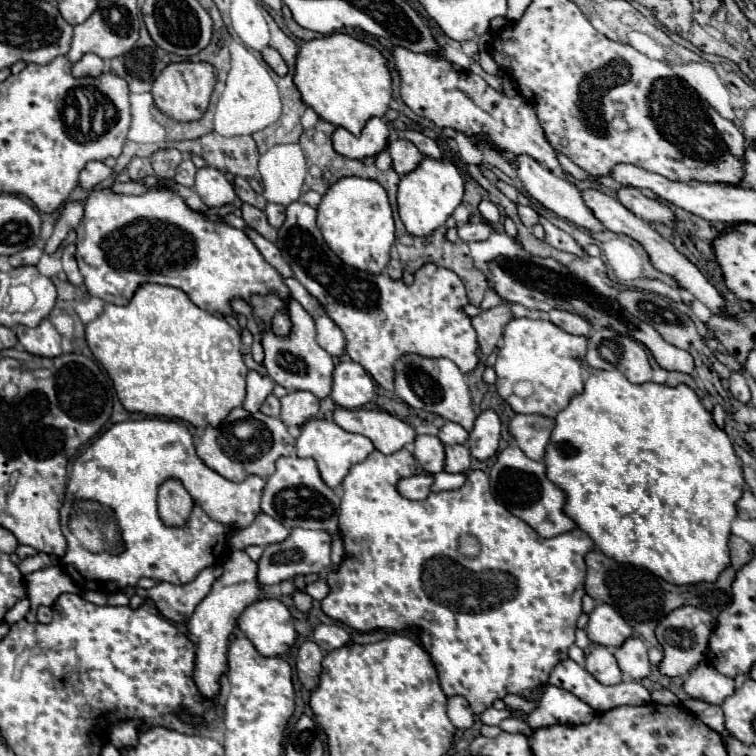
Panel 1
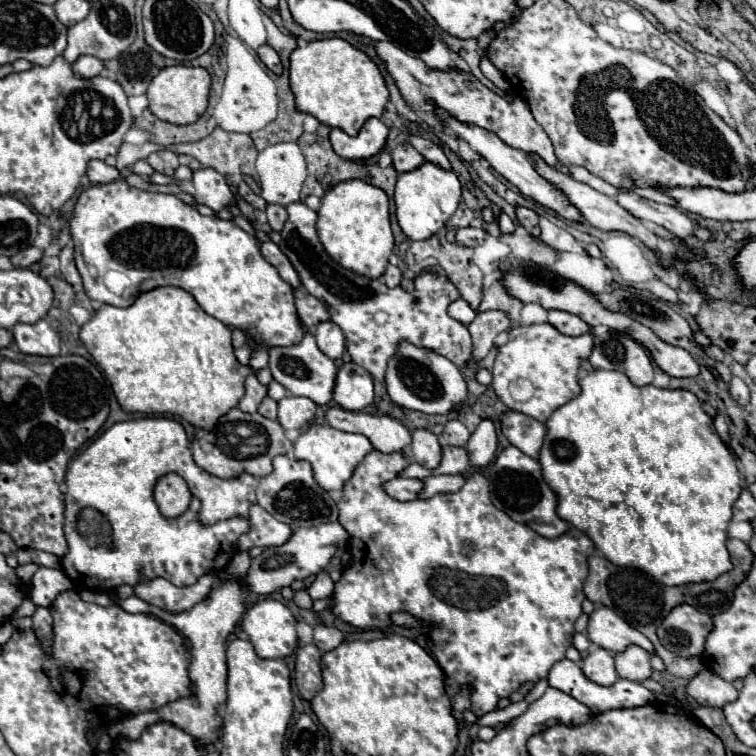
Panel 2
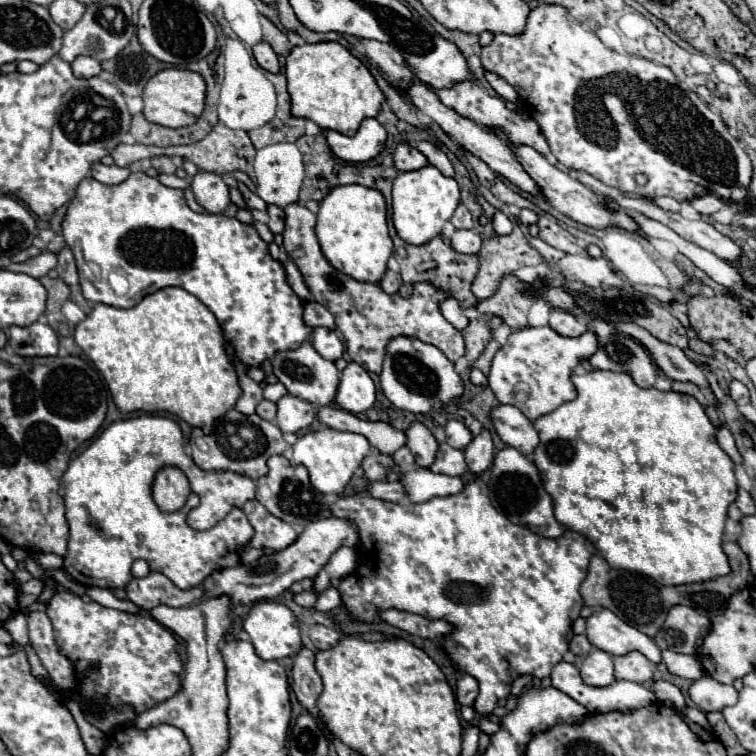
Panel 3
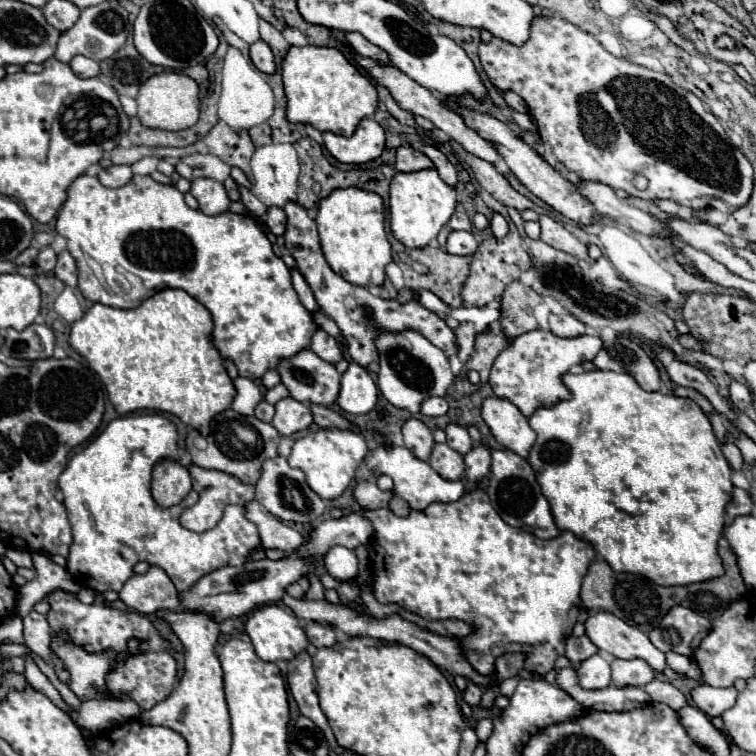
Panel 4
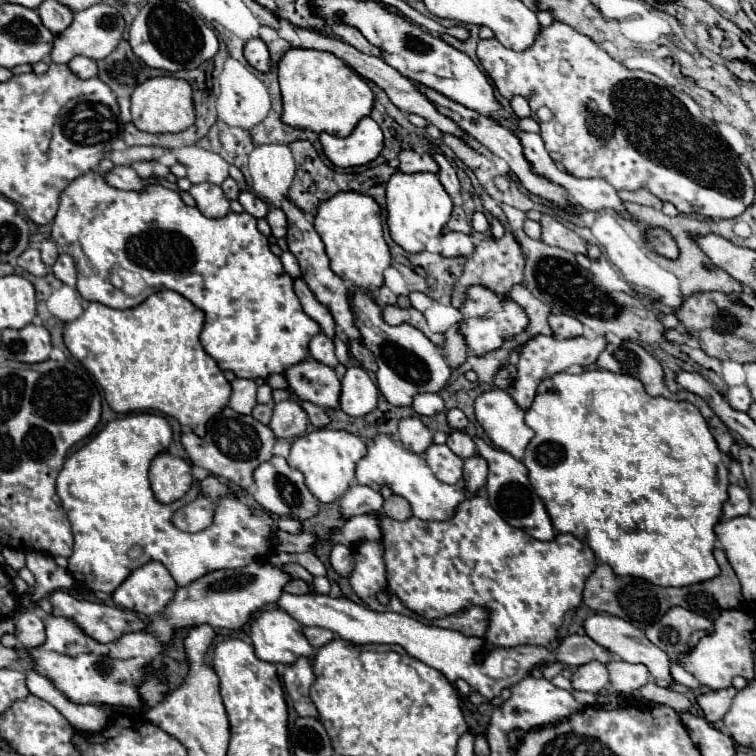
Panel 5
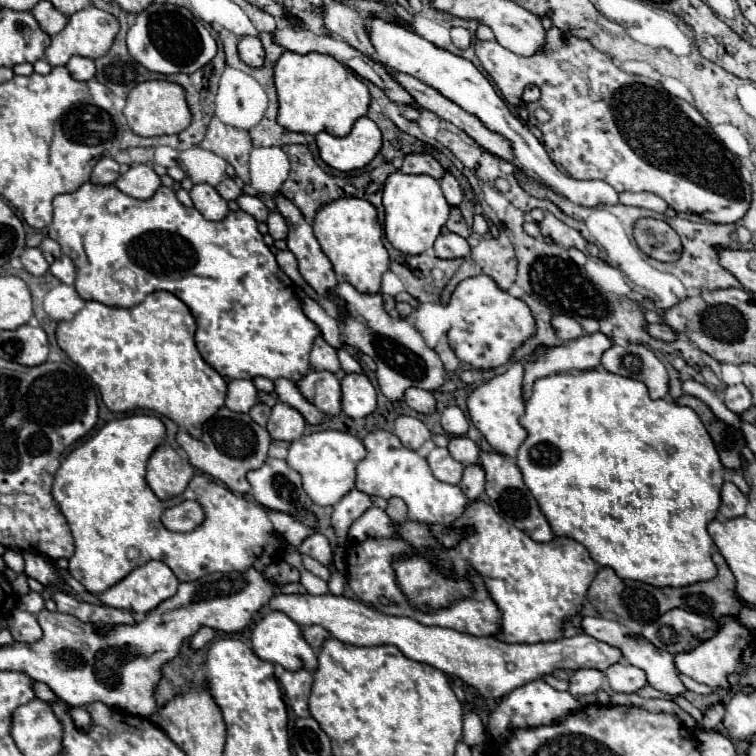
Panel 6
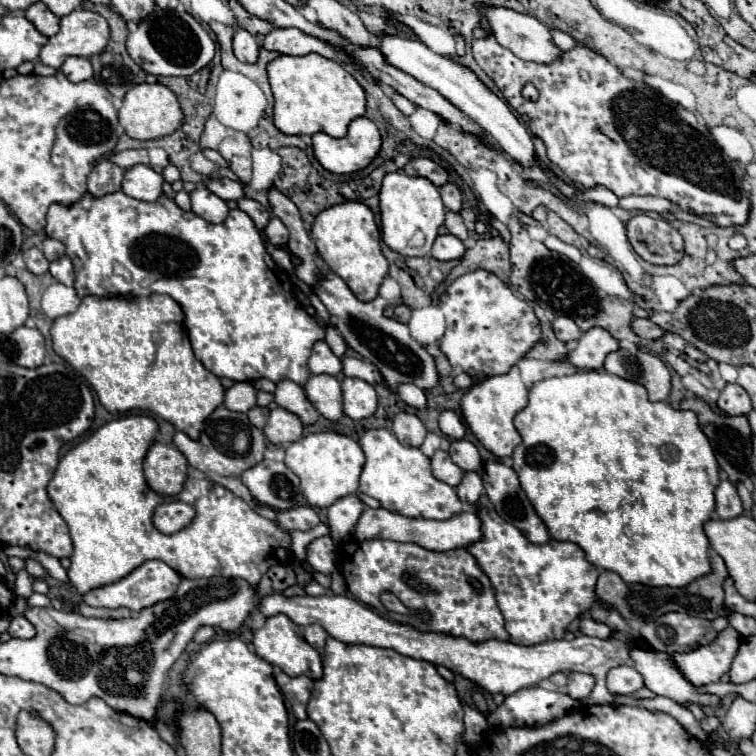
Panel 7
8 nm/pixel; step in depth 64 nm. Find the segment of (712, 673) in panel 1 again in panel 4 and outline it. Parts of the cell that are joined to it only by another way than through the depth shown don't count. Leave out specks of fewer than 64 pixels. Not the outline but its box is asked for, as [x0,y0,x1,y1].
[692,684,738,716]

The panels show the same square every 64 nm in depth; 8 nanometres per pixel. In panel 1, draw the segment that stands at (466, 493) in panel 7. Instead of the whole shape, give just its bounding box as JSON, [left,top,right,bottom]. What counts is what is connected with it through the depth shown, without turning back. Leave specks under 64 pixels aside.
[468,408,502,460]

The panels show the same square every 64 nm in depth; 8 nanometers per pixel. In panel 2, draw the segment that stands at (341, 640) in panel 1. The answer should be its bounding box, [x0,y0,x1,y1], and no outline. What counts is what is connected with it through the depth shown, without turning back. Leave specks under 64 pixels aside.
[314,624,344,652]

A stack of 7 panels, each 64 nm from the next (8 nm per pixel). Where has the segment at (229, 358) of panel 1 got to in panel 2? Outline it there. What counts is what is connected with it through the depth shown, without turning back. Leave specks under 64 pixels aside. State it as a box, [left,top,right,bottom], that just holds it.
[80,286,254,432]

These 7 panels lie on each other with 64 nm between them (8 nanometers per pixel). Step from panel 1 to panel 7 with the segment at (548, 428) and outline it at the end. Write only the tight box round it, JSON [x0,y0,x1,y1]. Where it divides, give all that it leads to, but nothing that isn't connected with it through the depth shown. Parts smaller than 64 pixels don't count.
[462,366,528,458]

